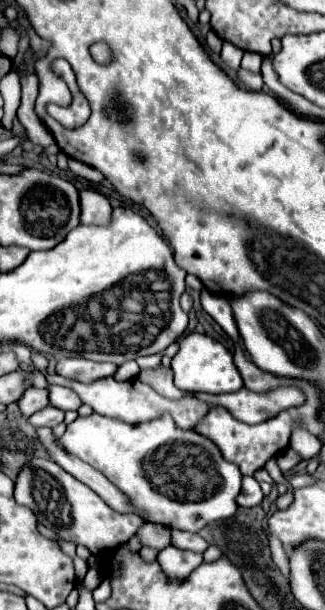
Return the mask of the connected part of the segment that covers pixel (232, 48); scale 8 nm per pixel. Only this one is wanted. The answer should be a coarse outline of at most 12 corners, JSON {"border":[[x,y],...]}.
{"border":[[223,42],[222,61],[239,70],[243,50],[231,42]]}

